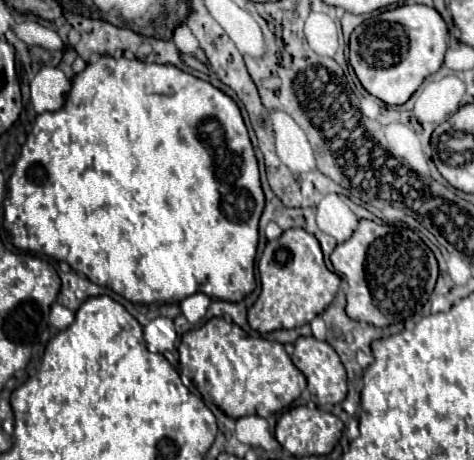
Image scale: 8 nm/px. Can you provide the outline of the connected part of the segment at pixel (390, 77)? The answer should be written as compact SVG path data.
M401 5L373 15L351 33L349 63L353 61L355 75L371 95L387 105L403 105L429 75L441 69L447 53L449 27L427 5Z

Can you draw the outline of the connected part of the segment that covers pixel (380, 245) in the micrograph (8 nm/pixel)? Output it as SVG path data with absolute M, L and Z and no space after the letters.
M369 219L359 221L359 227L351 235L351 239L335 247L335 251L331 253L331 263L335 273L347 281L347 315L355 321L365 321L375 327L387 327L417 313L427 303L437 281L435 255L415 231L395 225L377 225Z

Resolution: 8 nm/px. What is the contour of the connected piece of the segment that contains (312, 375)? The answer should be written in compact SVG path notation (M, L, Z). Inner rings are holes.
M299 337L295 341L295 351L291 355L295 367L305 375L307 379L307 389L317 405L335 405L341 403L347 395L347 375L345 367L335 353L335 349L327 341L319 341L315 337Z

